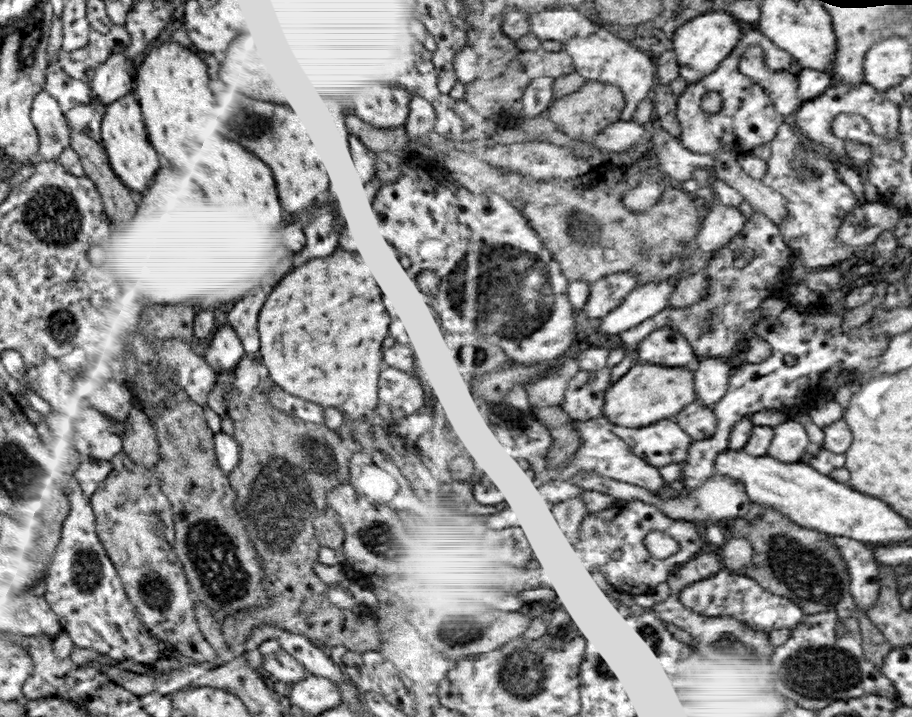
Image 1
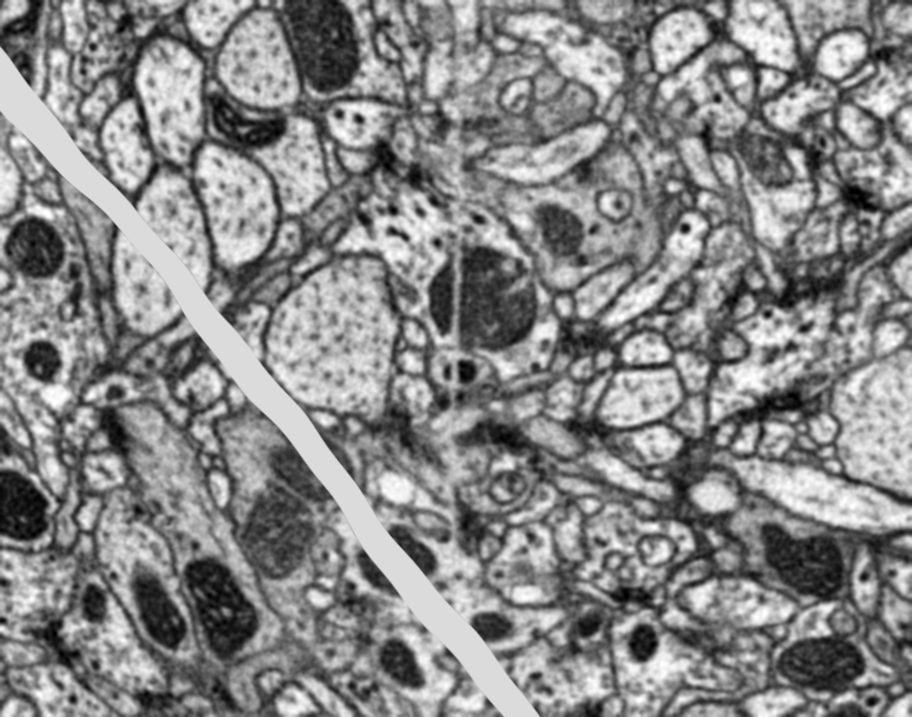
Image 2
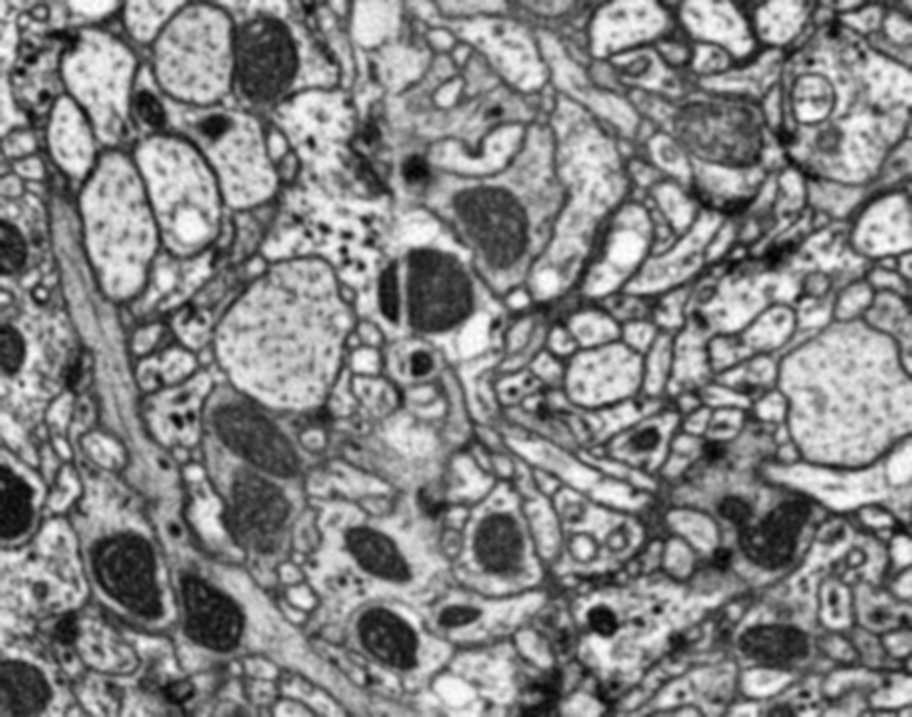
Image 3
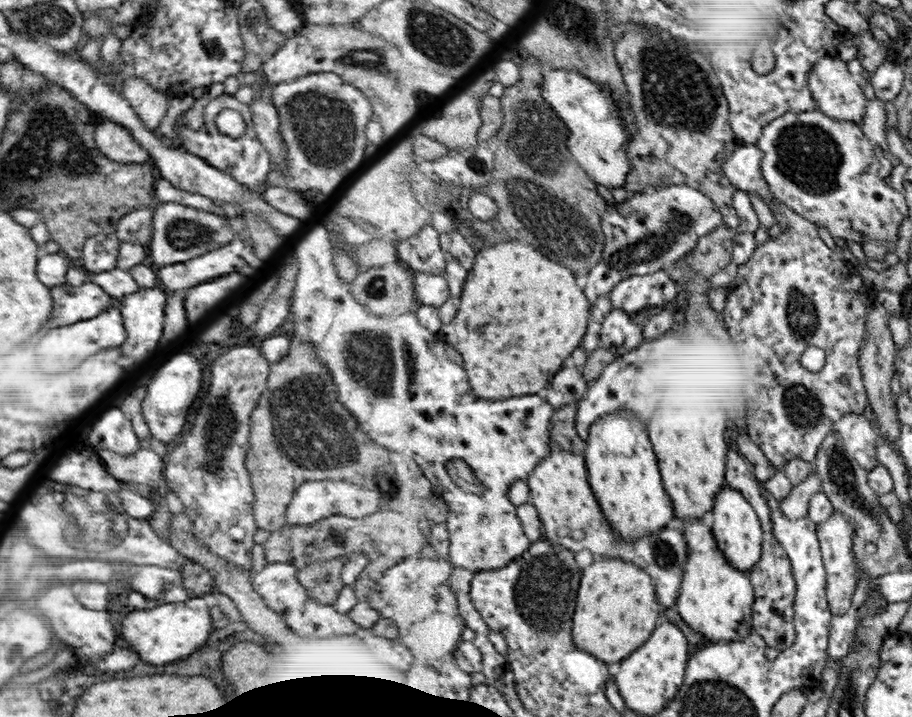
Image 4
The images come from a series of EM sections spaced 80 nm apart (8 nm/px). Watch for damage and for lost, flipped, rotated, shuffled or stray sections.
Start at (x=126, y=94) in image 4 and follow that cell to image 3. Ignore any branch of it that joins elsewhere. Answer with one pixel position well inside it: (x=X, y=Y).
(x=680, y=560)

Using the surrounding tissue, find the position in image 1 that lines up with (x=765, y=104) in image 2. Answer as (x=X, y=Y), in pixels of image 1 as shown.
(x=801, y=108)

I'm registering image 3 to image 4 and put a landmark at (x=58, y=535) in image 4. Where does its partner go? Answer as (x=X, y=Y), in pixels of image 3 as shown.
(x=738, y=115)

